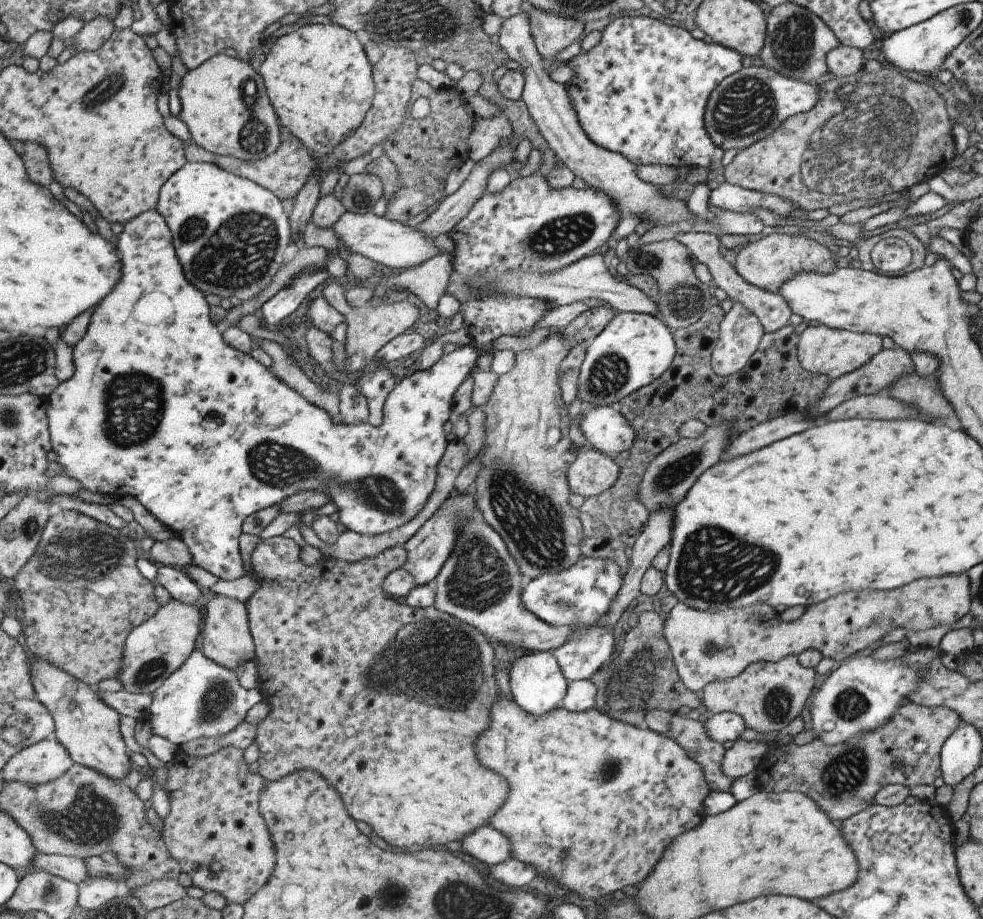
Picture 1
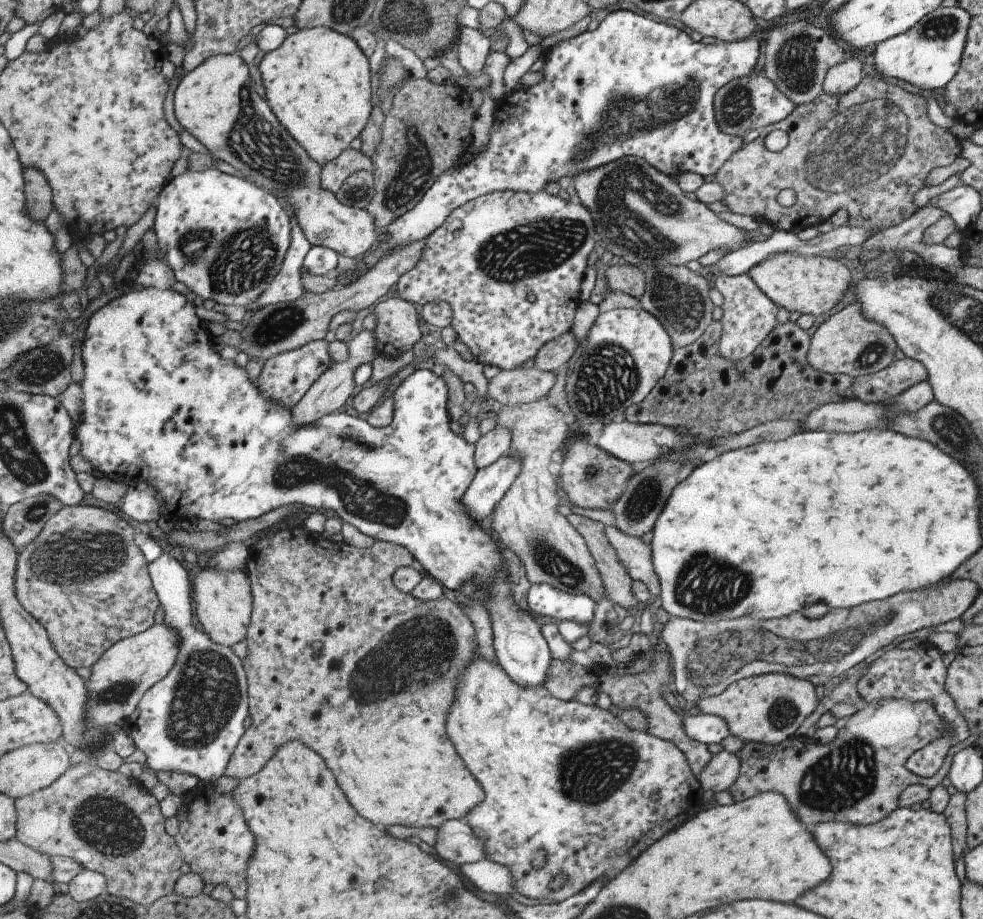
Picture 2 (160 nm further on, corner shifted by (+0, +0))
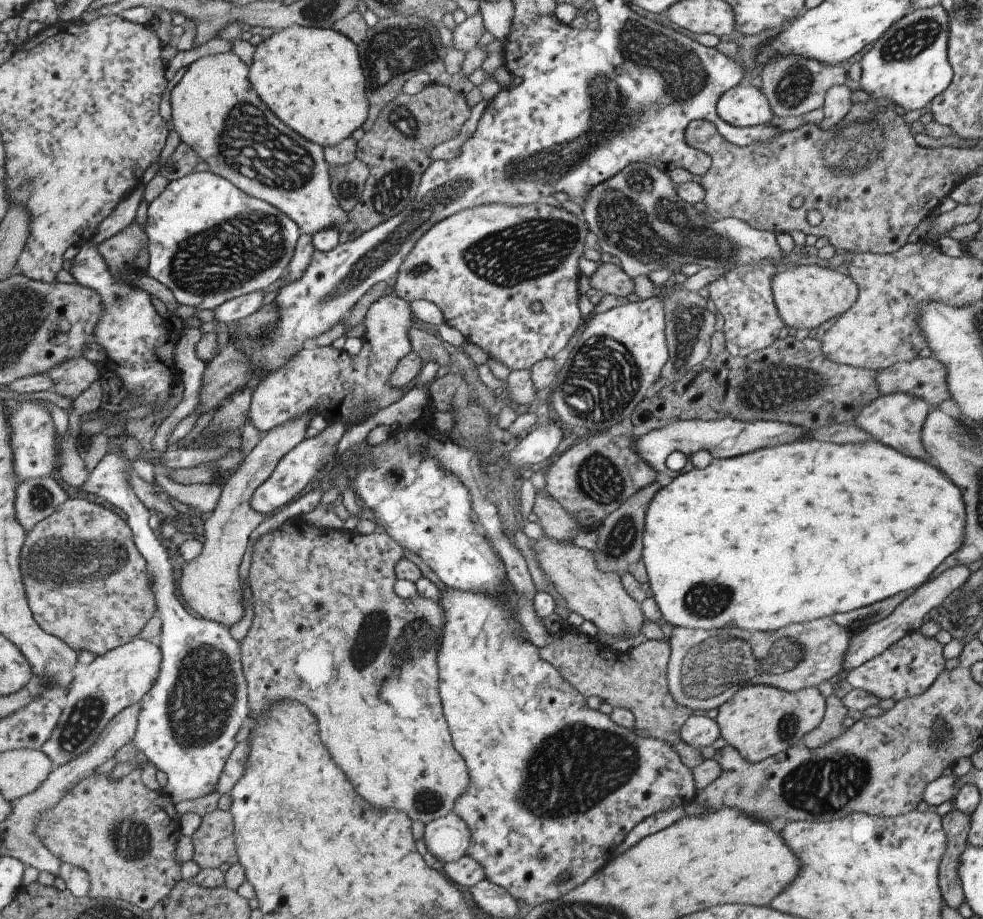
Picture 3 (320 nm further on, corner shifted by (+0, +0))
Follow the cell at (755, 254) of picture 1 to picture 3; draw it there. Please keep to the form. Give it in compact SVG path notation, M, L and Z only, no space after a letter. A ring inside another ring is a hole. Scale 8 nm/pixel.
M816 265L777 266L772 276L771 292L778 317L789 328L817 328L829 318L841 316L858 297L857 285L849 275Z

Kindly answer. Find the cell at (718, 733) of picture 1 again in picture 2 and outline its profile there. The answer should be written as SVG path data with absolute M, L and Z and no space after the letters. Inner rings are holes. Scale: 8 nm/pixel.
M683 715L681 722L684 733L704 745L717 744L728 735L726 722L717 715Z

